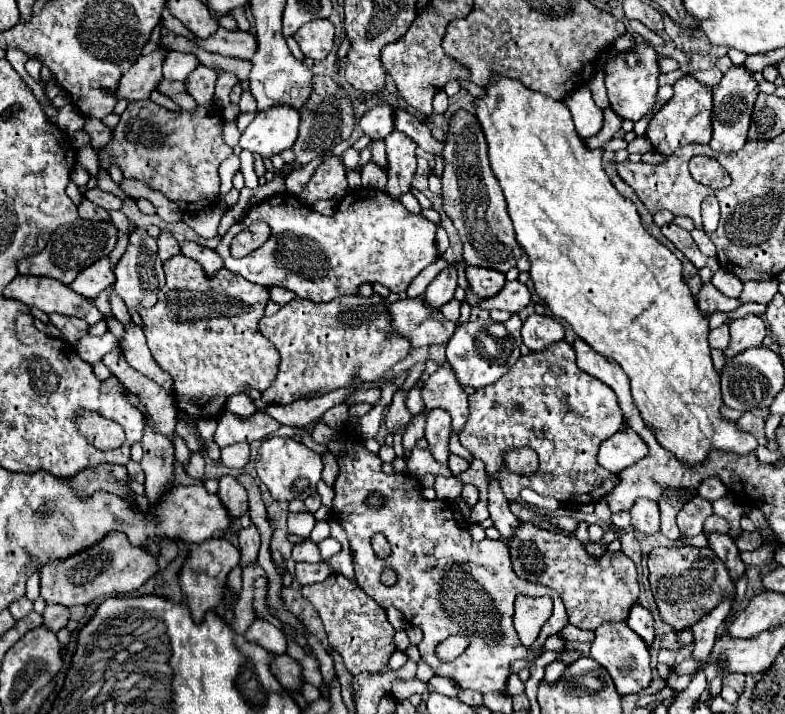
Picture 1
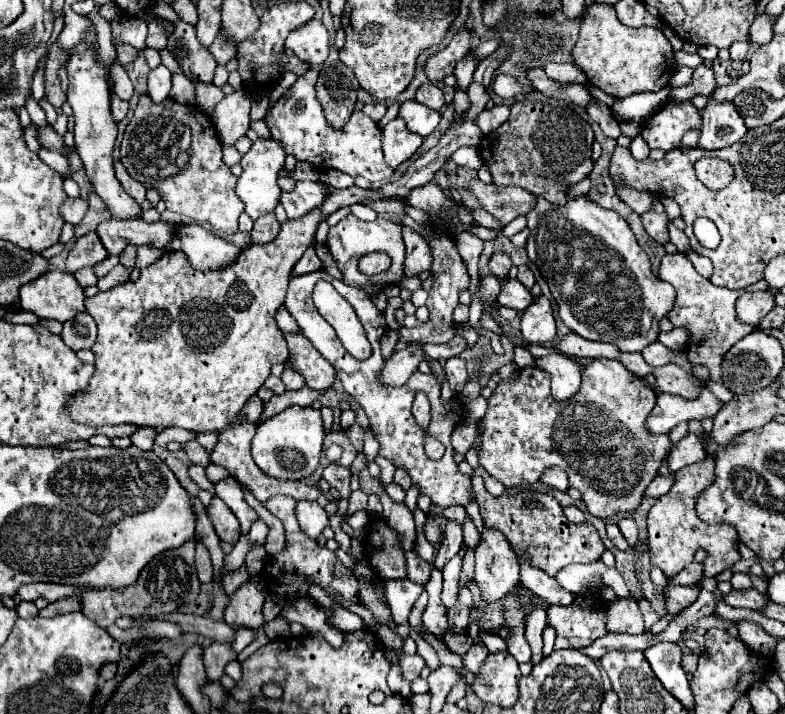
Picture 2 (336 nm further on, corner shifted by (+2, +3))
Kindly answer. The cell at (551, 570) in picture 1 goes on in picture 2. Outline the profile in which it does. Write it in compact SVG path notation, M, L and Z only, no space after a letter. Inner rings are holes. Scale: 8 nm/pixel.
M616 598L614 602L604 604L608 612L608 630L610 632L628 632L628 634L642 634L644 620L642 612L634 598Z

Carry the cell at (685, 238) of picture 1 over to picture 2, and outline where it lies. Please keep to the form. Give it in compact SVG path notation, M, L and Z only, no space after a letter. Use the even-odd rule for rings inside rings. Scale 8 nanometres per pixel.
M654 200L652 208L648 212L644 212L640 216L646 232L660 244L666 244L668 242L668 228L666 228L666 222L668 222L668 216L664 212L664 206L660 204L660 200Z

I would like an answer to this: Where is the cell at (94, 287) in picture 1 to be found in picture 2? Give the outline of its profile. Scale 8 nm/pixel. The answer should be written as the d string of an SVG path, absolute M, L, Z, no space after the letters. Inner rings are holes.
M88 232L88 234L80 236L80 238L74 242L74 246L72 246L72 250L70 250L68 258L66 258L66 272L74 274L74 272L80 270L80 268L96 266L96 264L102 262L106 256L108 256L108 252L106 252L106 248L102 246L98 234L96 234L96 232Z

